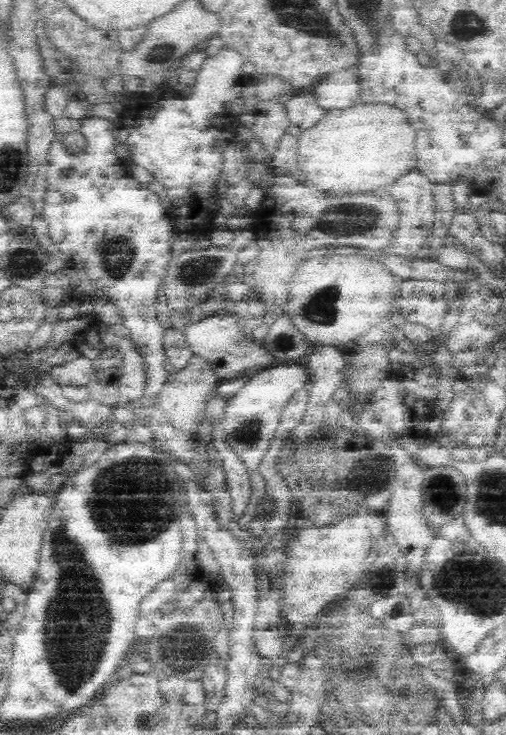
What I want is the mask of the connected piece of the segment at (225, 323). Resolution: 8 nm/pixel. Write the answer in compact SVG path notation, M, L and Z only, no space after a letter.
M224 308L201 322L196 322L184 332L186 343L196 356L206 359L206 362L220 376L221 381L242 376L248 371L257 371L274 364L274 356L264 348L251 334L246 336L237 324L233 314Z

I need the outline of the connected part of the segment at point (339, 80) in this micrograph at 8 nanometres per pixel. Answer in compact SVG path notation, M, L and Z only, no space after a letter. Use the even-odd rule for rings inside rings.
M334 72L311 89L318 106L324 110L342 110L358 102L358 76L354 72Z

